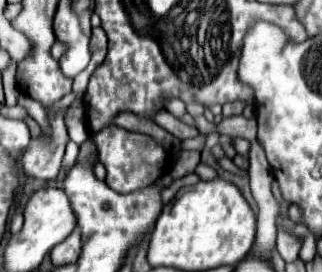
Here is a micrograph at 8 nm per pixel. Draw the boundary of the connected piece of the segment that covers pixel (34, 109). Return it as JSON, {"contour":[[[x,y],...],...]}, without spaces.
{"contour":[[[21,93],[18,97],[18,104],[24,107],[28,114],[39,124],[42,132],[46,135],[50,135],[50,125],[47,119],[47,114],[42,104],[38,101]]]}

